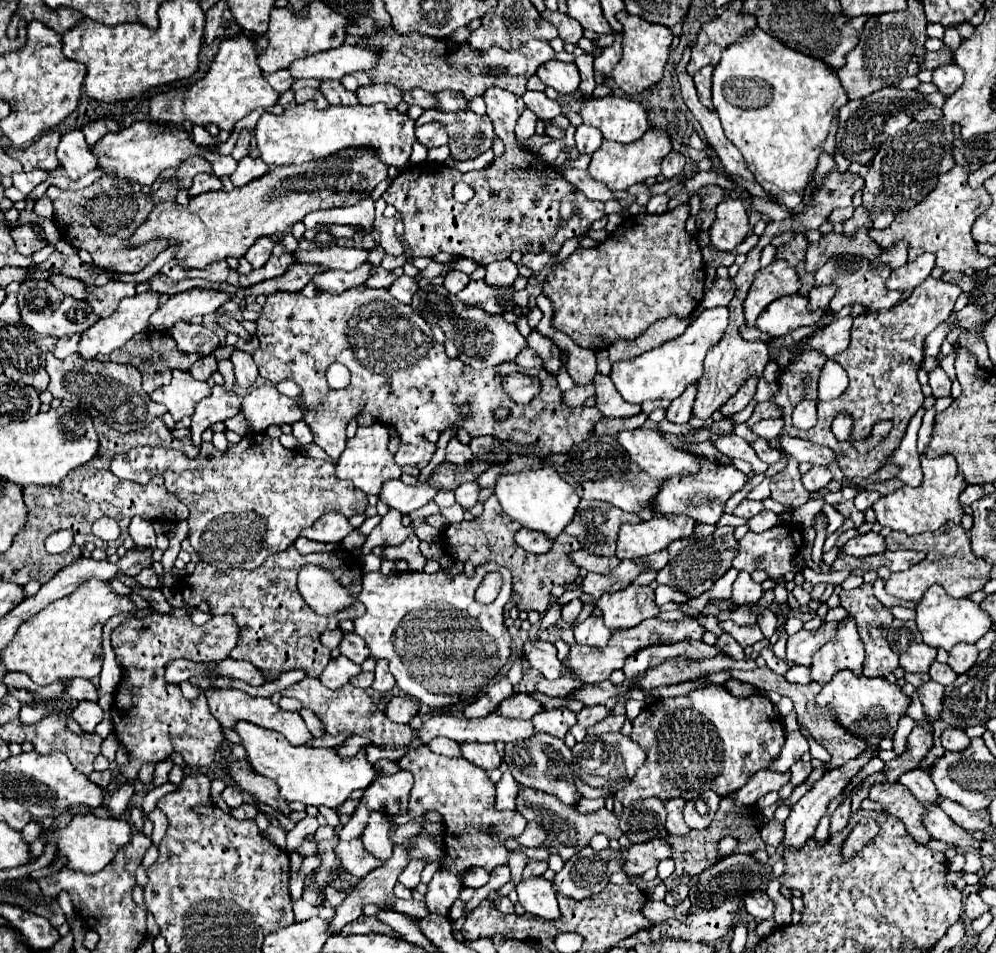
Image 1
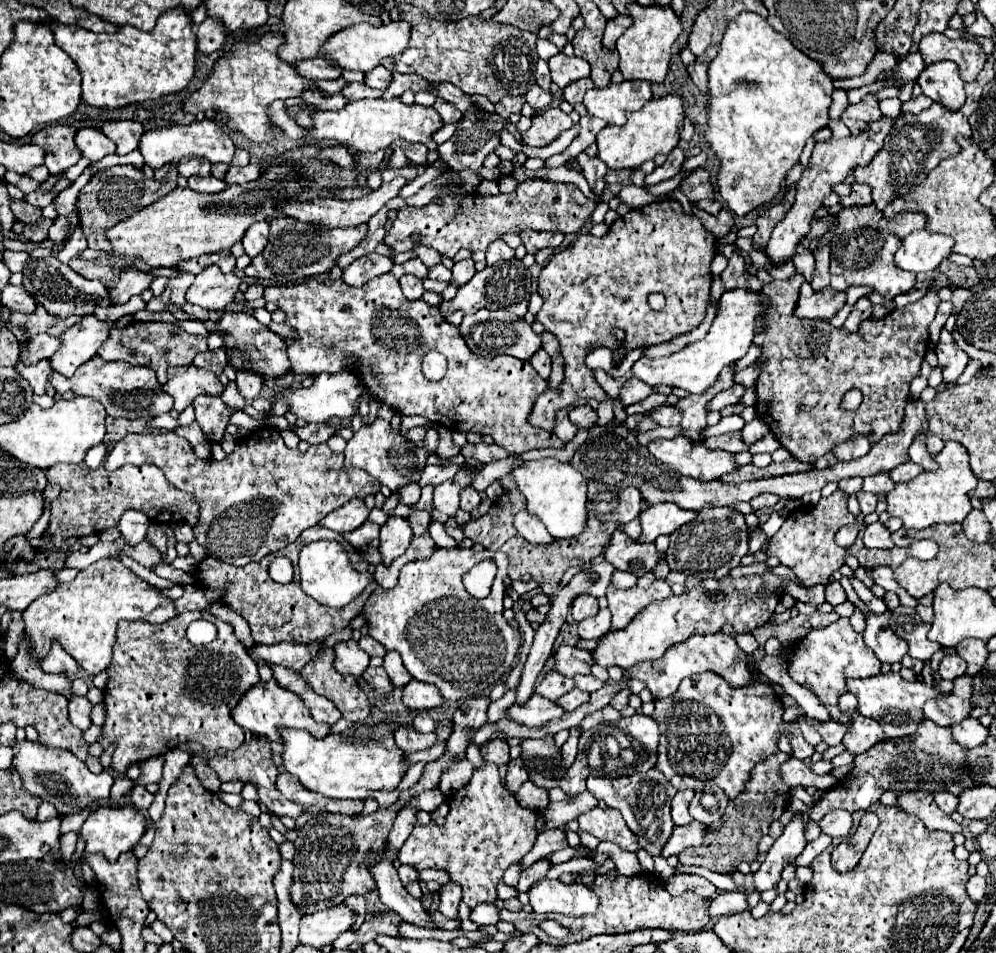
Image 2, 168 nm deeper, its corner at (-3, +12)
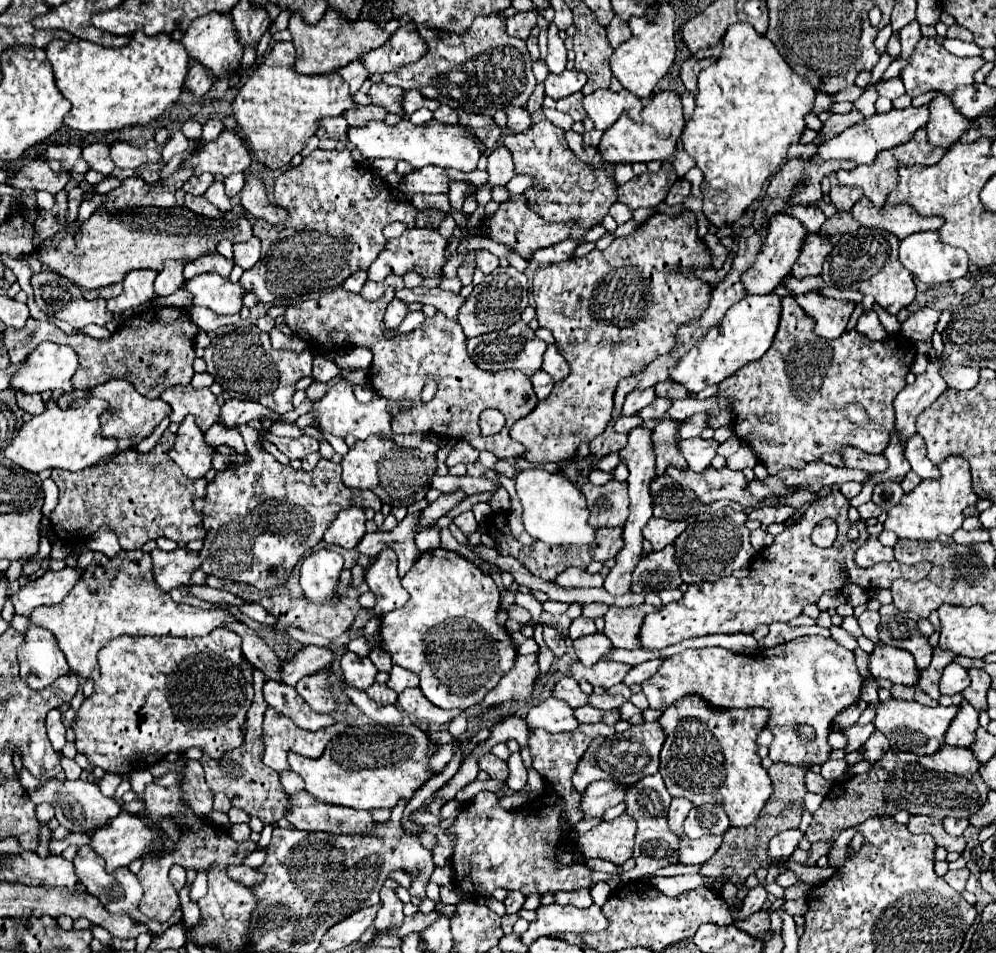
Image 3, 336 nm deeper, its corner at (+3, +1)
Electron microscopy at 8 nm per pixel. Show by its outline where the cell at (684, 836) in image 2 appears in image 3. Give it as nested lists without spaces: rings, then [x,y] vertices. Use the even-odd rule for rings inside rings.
[[[706,835],[702,839],[684,837],[680,843],[680,863],[686,865],[702,865],[706,863],[722,845],[720,835]]]

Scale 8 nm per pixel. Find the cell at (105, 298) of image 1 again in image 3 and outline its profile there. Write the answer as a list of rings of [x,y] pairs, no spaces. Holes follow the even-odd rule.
[[[140,269],[140,271],[128,273],[122,281],[124,291],[122,295],[116,297],[116,309],[126,311],[146,301],[152,301],[156,297],[154,279],[156,279],[156,273],[152,269]]]

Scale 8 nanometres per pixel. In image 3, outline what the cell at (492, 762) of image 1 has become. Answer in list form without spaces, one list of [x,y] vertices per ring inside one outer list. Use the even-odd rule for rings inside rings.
[[[486,753],[482,759],[480,759],[480,769],[482,771],[486,771],[492,779],[496,779],[496,781],[506,781],[506,777],[508,777],[508,767],[506,767],[506,761],[502,761],[502,759],[498,759],[498,757],[494,757],[492,753]]]

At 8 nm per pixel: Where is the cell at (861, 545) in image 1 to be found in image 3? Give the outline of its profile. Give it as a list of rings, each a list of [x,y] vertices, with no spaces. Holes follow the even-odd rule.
[[[870,537],[858,551],[856,551],[856,565],[858,567],[870,567],[882,561],[892,561],[894,549],[882,545],[876,537]]]

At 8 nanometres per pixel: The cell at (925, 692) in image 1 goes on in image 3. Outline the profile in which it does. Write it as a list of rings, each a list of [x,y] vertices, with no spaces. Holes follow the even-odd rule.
[[[962,701],[960,713],[956,715],[946,733],[946,743],[954,747],[970,747],[976,741],[976,729],[978,729],[978,713],[966,701]]]

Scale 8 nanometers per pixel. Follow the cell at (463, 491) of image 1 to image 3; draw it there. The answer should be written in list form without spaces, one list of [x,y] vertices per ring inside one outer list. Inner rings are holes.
[[[472,511],[460,513],[458,517],[454,517],[454,523],[458,525],[458,529],[460,529],[466,537],[478,529],[478,523],[476,523],[476,519],[474,519],[474,513],[472,513]]]

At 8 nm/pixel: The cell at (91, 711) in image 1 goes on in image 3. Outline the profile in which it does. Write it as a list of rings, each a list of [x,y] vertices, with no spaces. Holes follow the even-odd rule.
[[[52,709],[46,717],[46,729],[48,729],[48,739],[54,747],[54,751],[60,751],[66,743],[66,727],[60,721],[62,713],[58,709]]]

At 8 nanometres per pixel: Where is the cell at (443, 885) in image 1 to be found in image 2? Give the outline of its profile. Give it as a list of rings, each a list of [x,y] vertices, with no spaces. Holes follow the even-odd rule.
[[[448,880],[444,886],[440,886],[438,894],[440,894],[440,906],[438,906],[438,910],[442,914],[446,914],[448,918],[458,918],[458,904],[462,900],[460,884]]]

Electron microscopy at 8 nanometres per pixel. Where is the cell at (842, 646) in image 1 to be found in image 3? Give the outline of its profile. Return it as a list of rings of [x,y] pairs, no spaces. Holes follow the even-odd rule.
[[[798,637],[792,641],[786,641],[782,645],[770,647],[770,649],[758,649],[750,655],[744,653],[734,653],[722,647],[704,647],[704,649],[688,649],[680,655],[674,655],[664,661],[664,665],[658,669],[658,673],[642,683],[642,691],[650,701],[652,709],[666,709],[674,701],[696,695],[702,697],[710,707],[714,709],[752,709],[752,707],[762,707],[768,709],[768,723],[766,729],[772,733],[772,743],[770,743],[770,753],[768,757],[778,763],[792,763],[792,765],[824,765],[830,759],[830,753],[834,751],[828,745],[828,735],[834,725],[834,717],[854,705],[860,699],[860,689],[862,689],[864,677],[856,669],[856,659],[854,653],[838,645],[832,637]],[[794,723],[810,723],[816,731],[816,741],[802,745],[800,737],[794,733],[792,725]]]

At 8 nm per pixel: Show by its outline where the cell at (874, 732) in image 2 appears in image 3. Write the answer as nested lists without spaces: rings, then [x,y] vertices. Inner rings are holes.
[[[876,729],[870,739],[866,741],[866,753],[864,753],[864,759],[868,761],[878,761],[882,759],[882,755],[890,749],[890,743],[886,741],[886,737]]]

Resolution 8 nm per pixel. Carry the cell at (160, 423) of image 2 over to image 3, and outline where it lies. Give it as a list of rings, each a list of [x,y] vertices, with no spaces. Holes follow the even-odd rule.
[[[94,397],[70,401],[66,409],[60,409],[56,401],[50,401],[42,415],[36,415],[26,425],[22,425],[18,437],[8,449],[4,449],[4,457],[32,473],[40,473],[44,469],[80,471],[92,467],[98,459],[114,453],[118,447],[117,439],[102,437],[100,415],[104,411],[108,411],[106,401]]]

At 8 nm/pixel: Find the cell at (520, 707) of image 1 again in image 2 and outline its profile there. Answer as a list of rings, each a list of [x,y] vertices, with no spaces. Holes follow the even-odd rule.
[[[550,672],[550,674],[544,676],[542,682],[536,684],[534,692],[540,694],[540,696],[544,696],[544,698],[548,698],[548,700],[552,700],[552,702],[556,702],[560,696],[564,696],[572,688],[574,688],[572,678],[566,678],[562,674],[558,674],[558,672]]]

